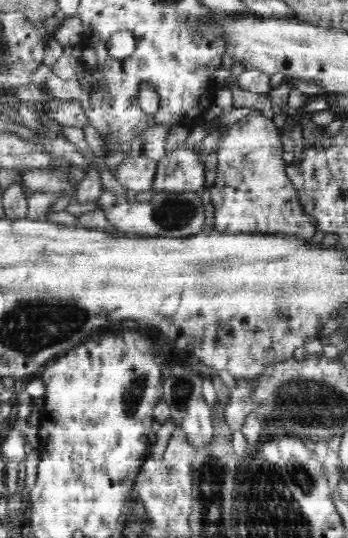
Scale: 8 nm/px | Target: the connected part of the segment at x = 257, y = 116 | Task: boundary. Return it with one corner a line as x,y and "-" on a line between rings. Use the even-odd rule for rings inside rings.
259,111
252,112
244,120
230,127
221,141
218,154
218,174
210,198
214,204
214,227
219,232
234,233
294,233
295,236
314,236
318,223
304,209
298,190
286,173
283,148
278,128
274,121
265,118

